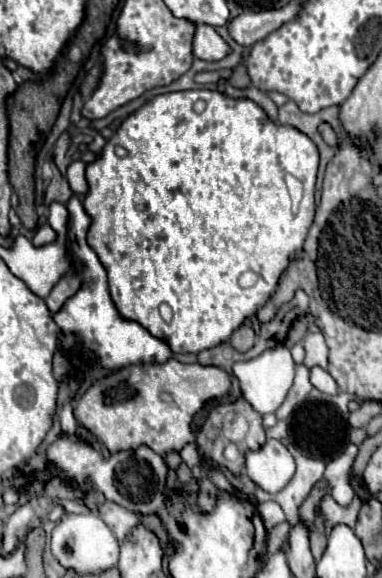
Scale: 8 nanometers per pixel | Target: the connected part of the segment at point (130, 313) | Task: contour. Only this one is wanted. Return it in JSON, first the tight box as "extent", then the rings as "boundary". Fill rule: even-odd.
{"extent":[83,88,319,354],"boundary":[[[207,88],[167,92],[167,94],[157,94],[153,100],[145,102],[139,110],[129,114],[121,122],[117,132],[107,140],[103,150],[97,154],[97,160],[87,164],[85,176],[89,190],[83,198],[83,208],[91,218],[87,242],[93,248],[93,252],[99,256],[99,260],[103,262],[109,274],[109,292],[121,316],[145,326],[151,336],[161,338],[165,344],[171,346],[175,354],[179,352],[199,354],[201,350],[209,350],[211,346],[219,346],[221,342],[227,342],[233,330],[237,330],[245,318],[253,316],[259,310],[259,306],[263,306],[269,300],[269,296],[277,290],[281,272],[285,272],[291,258],[297,258],[299,250],[303,250],[303,242],[315,214],[317,168],[319,168],[319,150],[313,144],[313,140],[293,126],[271,122],[269,116],[263,112],[263,108],[249,98],[231,98],[223,92],[207,90]],[[199,100],[204,100],[204,110],[201,114],[193,110],[193,105]],[[117,146],[127,148],[127,156],[119,158],[115,154]],[[247,270],[255,270],[257,274],[261,274],[261,282],[253,288],[241,288],[237,284],[239,276]],[[161,302],[167,302],[171,306],[171,324],[163,322],[159,316]]]}

